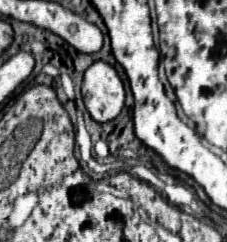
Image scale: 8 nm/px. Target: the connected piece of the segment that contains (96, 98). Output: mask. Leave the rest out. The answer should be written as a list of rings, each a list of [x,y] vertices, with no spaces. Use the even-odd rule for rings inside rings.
[[[102,60],[94,62],[84,72],[82,98],[96,122],[114,120],[124,108],[124,84],[114,66]]]

